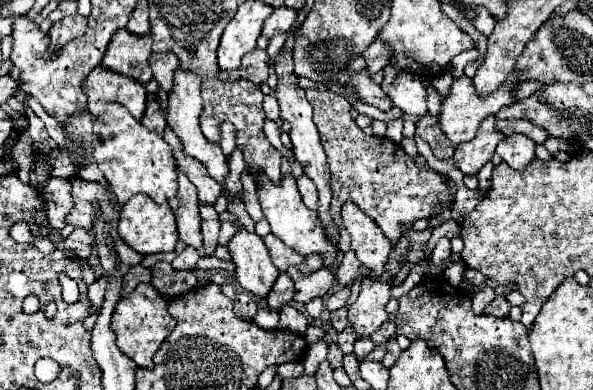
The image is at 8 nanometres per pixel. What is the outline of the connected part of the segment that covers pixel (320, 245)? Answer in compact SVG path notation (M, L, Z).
M264 175L258 181L262 181L262 183L258 183L258 193L260 193L260 203L262 203L262 209L264 209L264 215L270 223L270 227L272 227L272 233L280 241L284 241L290 249L294 249L296 253L300 253L304 257L310 255L310 253L320 255L324 259L324 267L330 267L336 261L338 245L324 233L324 229L318 221L318 213L306 209L306 205L302 203L294 177L292 175L284 177L280 185L270 183Z

